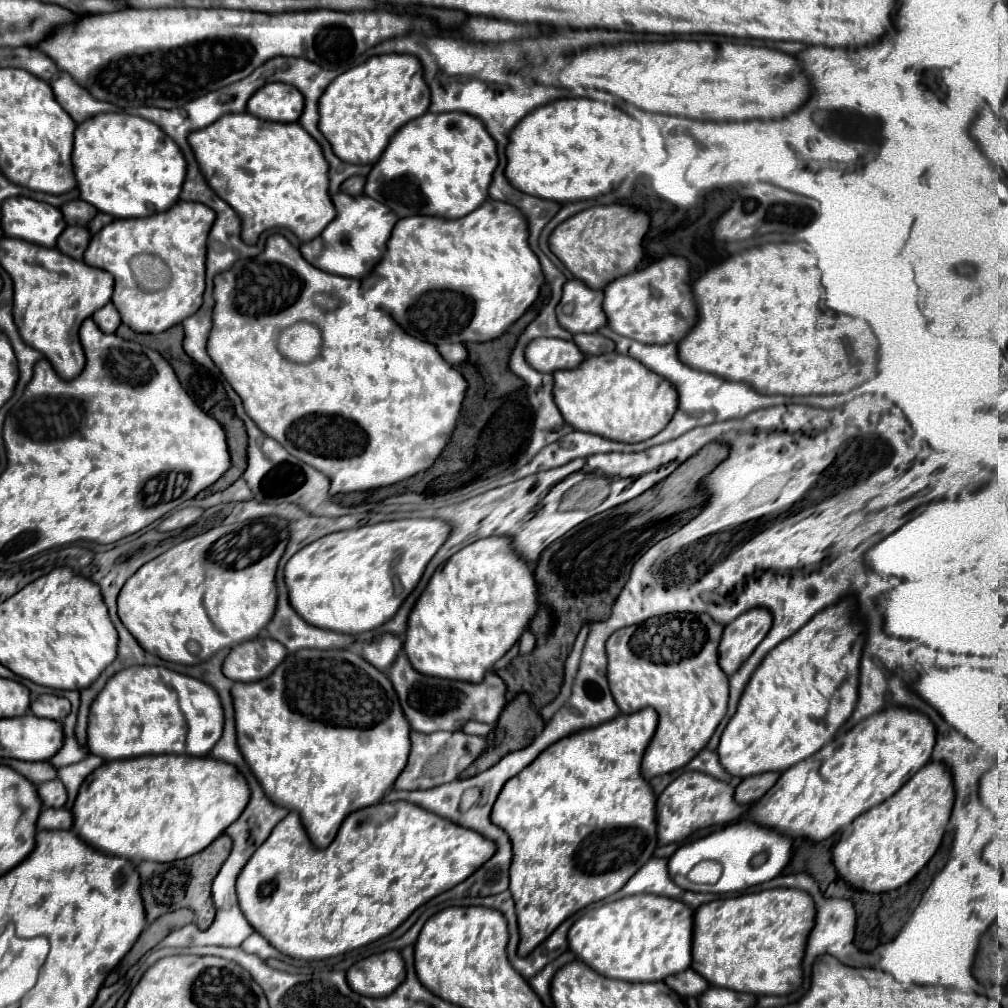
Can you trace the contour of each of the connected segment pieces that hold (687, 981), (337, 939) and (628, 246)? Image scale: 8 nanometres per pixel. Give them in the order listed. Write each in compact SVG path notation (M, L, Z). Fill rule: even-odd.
M686 969L686 971L678 973L678 975L670 975L664 981L676 993L686 995L686 997L698 997L708 989L706 979L702 979L702 975L698 975L694 969Z
M406 801L378 803L354 811L344 819L330 847L316 849L300 817L292 811L274 827L270 839L258 847L254 859L242 869L236 891L248 923L280 953L294 959L330 959L392 933L414 909L468 879L494 851L494 843L476 831L458 827Z
M596 205L566 219L550 237L550 249L588 287L604 289L606 283L632 273L642 261L642 239L650 229L650 217L628 205Z

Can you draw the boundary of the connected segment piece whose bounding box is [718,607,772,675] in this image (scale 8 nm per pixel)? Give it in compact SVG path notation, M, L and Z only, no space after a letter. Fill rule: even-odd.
M766 607L748 609L732 623L728 623L718 647L718 659L722 671L726 675L732 675L766 637L770 627L772 627L772 613Z

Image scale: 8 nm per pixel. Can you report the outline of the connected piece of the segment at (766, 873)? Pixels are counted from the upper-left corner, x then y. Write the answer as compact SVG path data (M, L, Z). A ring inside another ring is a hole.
M738 821L724 829L718 829L698 841L692 841L680 847L668 861L668 871L674 883L678 883L686 891L700 891L700 893L736 893L744 891L752 885L764 883L774 879L790 861L792 839L786 835L778 835L778 831L770 831L770 827L762 827L750 821ZM700 861L718 861L722 865L722 877L716 885L696 885L686 879L686 873Z

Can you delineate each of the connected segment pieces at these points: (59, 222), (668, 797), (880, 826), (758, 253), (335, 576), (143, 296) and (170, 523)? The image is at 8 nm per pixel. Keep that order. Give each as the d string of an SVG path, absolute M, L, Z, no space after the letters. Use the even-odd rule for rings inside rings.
M10 197L2 205L2 229L8 237L54 247L58 235L66 229L66 221L58 207L30 197Z
M684 771L678 775L658 797L656 813L658 813L658 845L678 843L684 841L688 835L692 835L698 829L716 827L726 821L740 819L748 813L750 805L738 805L734 803L734 789L732 785L714 779L700 771Z
M932 761L916 771L886 803L872 807L842 829L832 851L834 867L852 887L882 893L908 883L936 853L954 805L954 785L950 769Z
M796 237L796 243L766 243L766 245L752 247L742 253L732 255L718 267L706 271L694 283L694 295L698 299L696 303L698 303L700 319L698 319L698 325L680 341L680 359L698 371L710 371L712 375L722 375L724 379L750 383L750 387L754 387L762 395L832 395L832 393L848 393L856 385L866 383L868 379L876 377L876 373L878 373L878 367L876 367L878 365L878 339L876 339L872 327L864 319L840 315L828 307L822 311L822 319L820 319L820 307L824 305L824 287L820 283L820 277L822 277L820 269L816 267L812 255L804 249L804 243L798 241L798 237ZM818 323L822 323L822 327L826 327L826 335L830 335L830 339L824 337L822 333L818 333L818 327L820 327Z
M442 519L384 521L326 535L300 549L286 563L290 603L306 623L320 629L348 635L374 631L396 615L448 535L450 523ZM400 559L406 561L406 577Z
M178 201L164 213L140 219L116 219L92 235L84 261L114 275L116 285L112 303L116 305L122 323L138 333L162 333L202 307L206 289L206 237L214 219L216 213L210 207ZM138 251L154 251L154 255L170 267L172 277L164 289L144 291L134 283L134 275L130 275L130 255L138 255Z
M186 507L186 509L180 509L180 511L168 515L166 519L162 519L160 525L158 525L158 531L174 531L174 529L188 527L188 525L192 525L202 513L204 513L204 509L200 509L200 507Z

